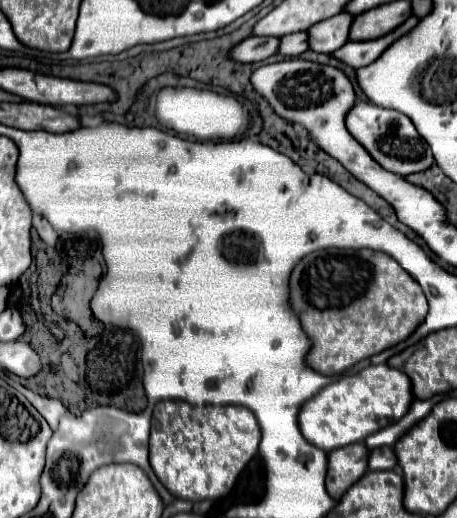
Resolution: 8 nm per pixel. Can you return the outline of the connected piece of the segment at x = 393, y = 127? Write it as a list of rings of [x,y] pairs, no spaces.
[[[359,102],[355,108],[347,114],[347,128],[353,134],[357,142],[361,142],[369,154],[389,172],[395,172],[399,176],[409,176],[415,172],[423,172],[433,166],[433,154],[431,148],[425,144],[425,140],[415,130],[413,122],[405,118],[397,110],[385,110],[375,104]]]

